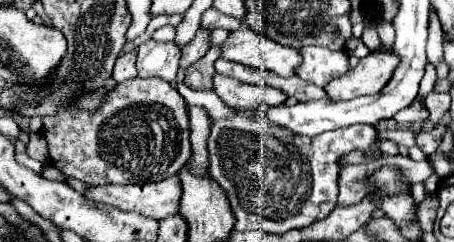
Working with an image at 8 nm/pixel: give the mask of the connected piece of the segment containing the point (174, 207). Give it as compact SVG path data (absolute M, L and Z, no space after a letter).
M179 175L167 177L159 183L145 185L103 185L91 187L87 197L99 203L113 205L121 211L139 211L153 219L165 219L179 215L179 201L183 185Z

